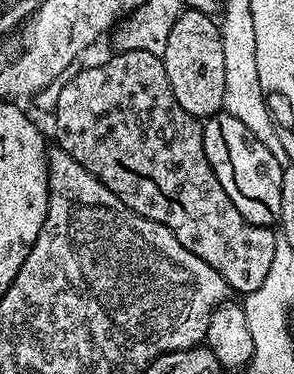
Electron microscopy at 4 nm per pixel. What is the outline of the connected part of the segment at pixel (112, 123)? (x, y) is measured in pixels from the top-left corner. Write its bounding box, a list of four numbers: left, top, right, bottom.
[52,51,276,297]

